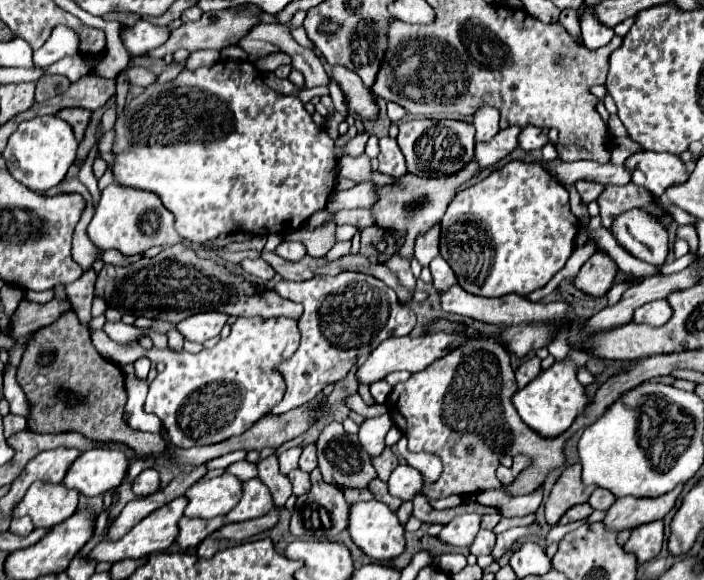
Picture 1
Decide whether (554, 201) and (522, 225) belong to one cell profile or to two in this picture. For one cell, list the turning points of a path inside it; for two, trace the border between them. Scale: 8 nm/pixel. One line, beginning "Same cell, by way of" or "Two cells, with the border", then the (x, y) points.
Same cell, by way of (535, 204)

